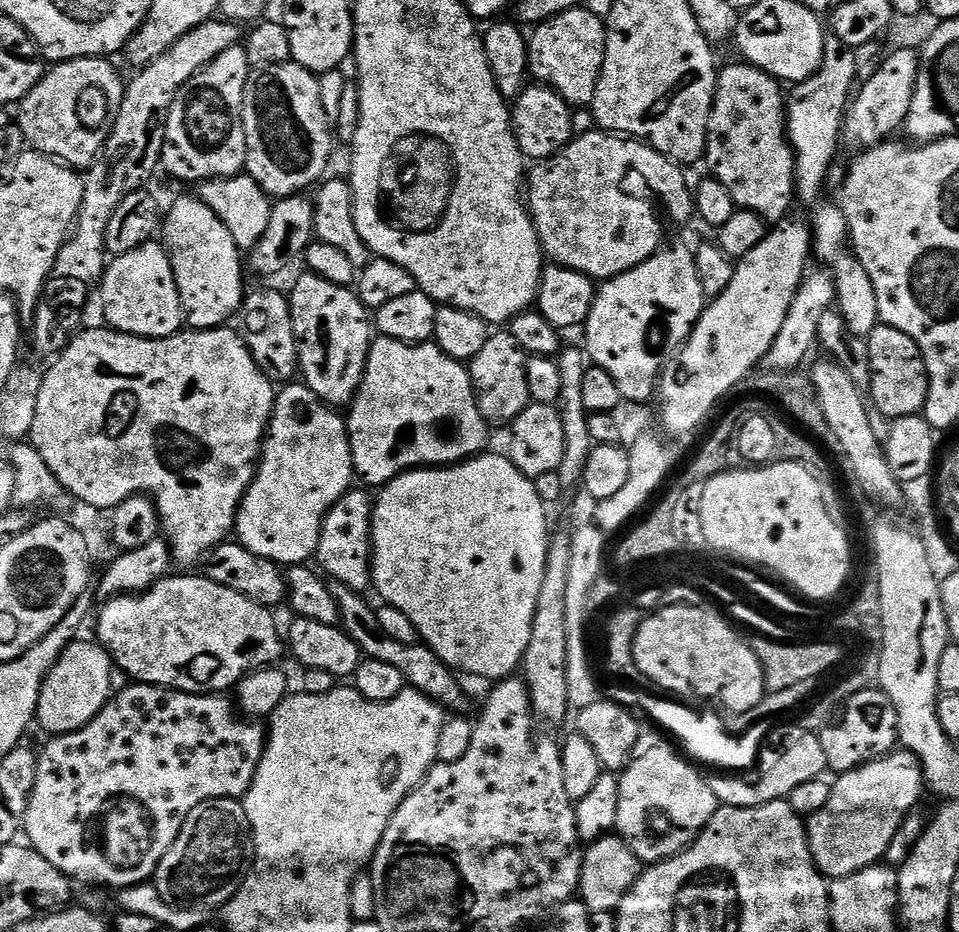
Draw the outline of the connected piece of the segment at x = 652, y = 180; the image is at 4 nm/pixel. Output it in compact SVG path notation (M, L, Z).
M603 130L576 136L558 155L535 165L526 180L526 203L536 223L536 233L540 235L540 247L549 261L561 264L563 268L573 268L592 277L596 282L607 282L613 276L621 276L634 266L650 259L662 247L660 241L660 216L656 208L644 196L631 196L624 184L632 180L632 172L637 172L648 183L648 188L664 203L664 208L676 220L693 219L694 192L688 188L688 180L683 176L681 165L656 152L643 140L625 138L619 134L609 134Z

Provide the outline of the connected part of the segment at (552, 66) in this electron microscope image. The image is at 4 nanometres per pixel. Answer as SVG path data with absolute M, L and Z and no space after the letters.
M587 7L566 10L554 18L545 20L542 24L535 25L528 42L528 71L533 77L537 76L541 85L553 88L558 95L568 104L573 106L591 105L594 90L598 86L598 78L602 74L604 65L604 47L606 46L606 24L594 13L588 12Z

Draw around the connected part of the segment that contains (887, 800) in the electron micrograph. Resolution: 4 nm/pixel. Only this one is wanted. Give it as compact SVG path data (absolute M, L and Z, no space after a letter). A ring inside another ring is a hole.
M893 750L879 760L872 760L860 768L837 775L832 784L830 802L818 810L818 814L807 817L808 845L817 870L825 878L849 876L863 868L871 868L873 864L883 861L886 850L890 846L890 838L902 826L906 814L917 807L920 800L920 788L925 787L924 771L920 768L920 759L912 752Z

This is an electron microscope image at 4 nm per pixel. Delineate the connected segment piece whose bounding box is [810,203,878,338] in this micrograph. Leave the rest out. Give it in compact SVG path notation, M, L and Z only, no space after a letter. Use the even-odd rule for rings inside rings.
M835 203L824 204L813 214L810 224L814 229L812 243L815 259L825 260L829 265L824 264L827 265L832 276L835 277L838 311L844 315L844 321L847 322L854 334L868 337L876 329L878 323L876 295L866 270L860 265L859 260L853 258L846 251L850 244L850 233L843 210ZM844 248L846 253L844 253Z

